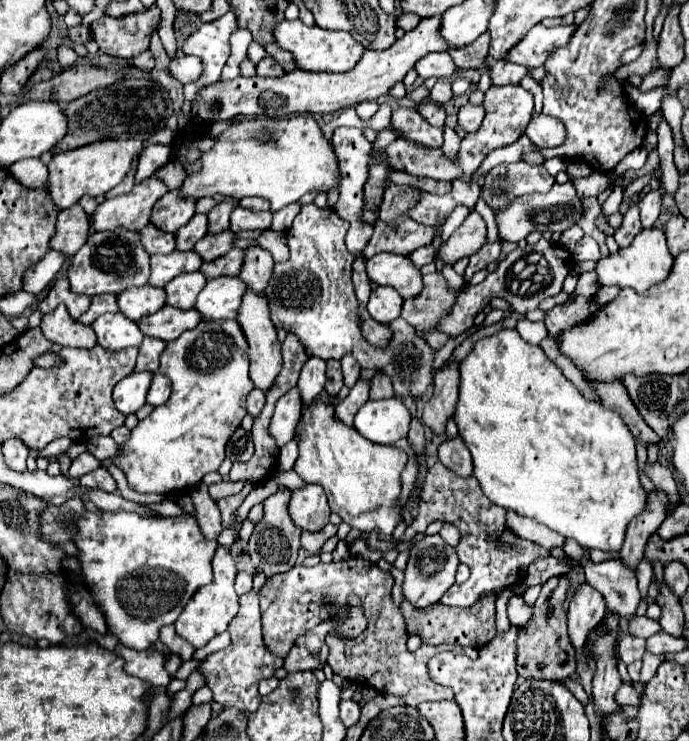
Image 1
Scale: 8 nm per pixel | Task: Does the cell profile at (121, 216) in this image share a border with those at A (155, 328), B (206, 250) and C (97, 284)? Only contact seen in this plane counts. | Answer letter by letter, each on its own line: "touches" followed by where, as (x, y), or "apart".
A: apart
B: apart
C: touches (116, 228)

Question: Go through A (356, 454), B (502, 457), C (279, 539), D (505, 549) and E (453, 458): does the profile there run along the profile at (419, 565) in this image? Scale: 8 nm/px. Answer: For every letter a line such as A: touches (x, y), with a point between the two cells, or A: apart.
A: apart
B: apart
C: apart
D: touches (445, 591)
E: apart

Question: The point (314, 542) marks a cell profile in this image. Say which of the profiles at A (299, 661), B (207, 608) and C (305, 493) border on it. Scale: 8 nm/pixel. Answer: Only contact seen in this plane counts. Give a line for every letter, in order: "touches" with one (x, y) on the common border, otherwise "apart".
A: apart
B: apart
C: touches (316, 530)

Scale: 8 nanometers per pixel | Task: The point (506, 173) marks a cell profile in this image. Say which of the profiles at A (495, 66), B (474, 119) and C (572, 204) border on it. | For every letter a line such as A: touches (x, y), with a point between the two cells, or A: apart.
A: apart
B: apart
C: touches (524, 194)

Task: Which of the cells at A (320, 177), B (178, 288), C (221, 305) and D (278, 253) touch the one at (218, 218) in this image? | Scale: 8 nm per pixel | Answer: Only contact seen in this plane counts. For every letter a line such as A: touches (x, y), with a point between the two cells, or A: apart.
A: touches (232, 196)
B: apart
C: apart
D: apart

